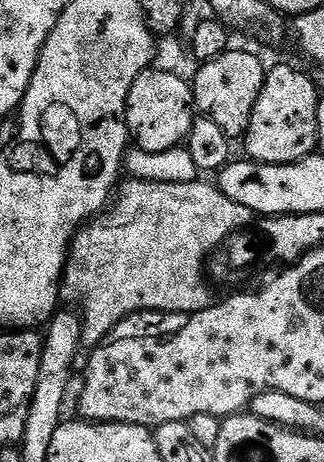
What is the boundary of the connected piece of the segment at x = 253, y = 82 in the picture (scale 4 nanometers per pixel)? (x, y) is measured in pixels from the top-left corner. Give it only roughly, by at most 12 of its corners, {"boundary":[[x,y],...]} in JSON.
{"boundary":[[231,49],[192,78],[197,114],[241,140],[267,64]]}

